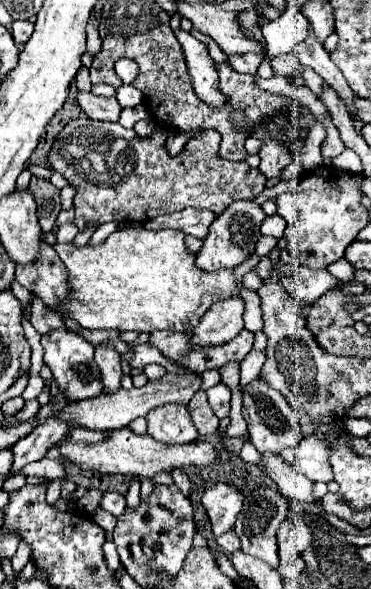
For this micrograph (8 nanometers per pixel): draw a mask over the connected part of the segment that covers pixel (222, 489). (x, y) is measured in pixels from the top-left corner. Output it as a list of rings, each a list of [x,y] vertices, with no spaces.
[[[216,483],[204,491],[202,505],[210,517],[212,533],[216,537],[234,529],[234,521],[242,511],[242,501],[244,495],[226,483]]]

